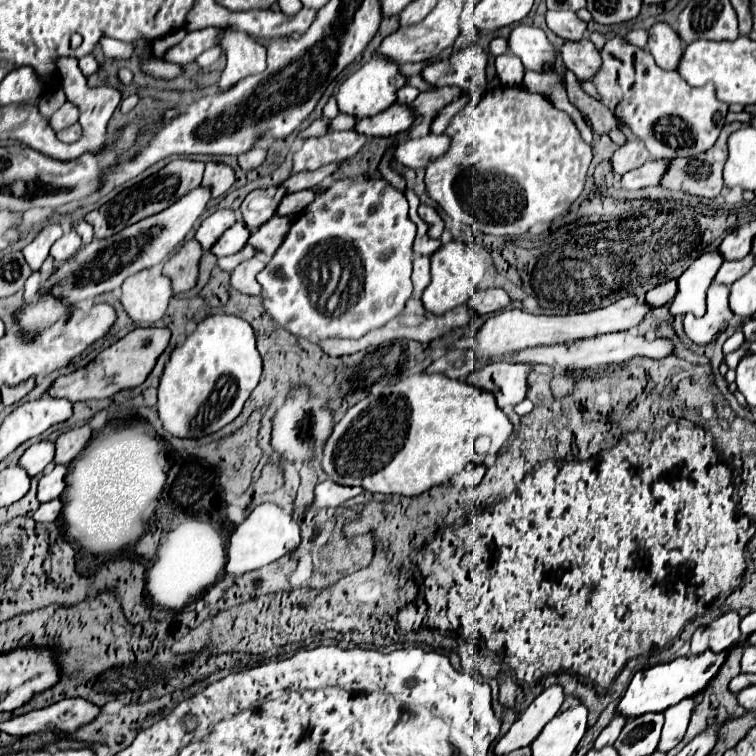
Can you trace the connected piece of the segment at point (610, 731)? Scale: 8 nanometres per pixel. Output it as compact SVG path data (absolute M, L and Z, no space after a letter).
M625 716L613 718L613 722L611 722L611 724L599 734L599 738L595 740L595 748L603 748L603 746L615 744L615 740L617 740L617 736L619 736L619 732L623 730L625 724L627 724L627 718L625 718Z

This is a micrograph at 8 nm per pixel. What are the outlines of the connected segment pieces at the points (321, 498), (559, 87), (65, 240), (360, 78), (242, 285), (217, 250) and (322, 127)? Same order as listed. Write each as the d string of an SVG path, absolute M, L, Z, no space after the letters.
M325 480L321 484L317 484L315 488L315 502L313 506L317 508L335 508L345 504L349 498L355 498L363 492L363 488L355 486L355 488L347 488L347 486L339 486L333 480Z
M525 72L525 80L523 86L533 92L533 94L541 94L545 96L557 110L563 110L565 114L569 114L569 118L575 122L577 130L581 132L583 140L587 144L591 144L593 138L593 130L589 128L589 124L585 122L583 114L569 102L565 86L561 82L561 78L557 74L537 74L537 72Z
M69 230L67 234L63 234L63 238L59 238L59 240L51 246L51 252L49 252L49 254L53 256L55 264L61 264L61 262L65 262L67 258L71 258L73 254L77 254L81 246L83 246L83 244L81 244L79 234L77 234L75 230Z
M373 58L369 64L365 64L361 70L351 74L337 92L337 106L341 114L351 114L357 120L375 116L383 110L387 110L395 102L397 90L405 84L405 80L399 74L399 68L389 58Z
M255 256L251 260L245 260L245 264L239 264L233 274L231 274L231 286L241 292L241 294L249 294L249 296L261 296L261 288L259 282L255 280L255 276L265 268L265 264Z
M237 220L221 238L219 242L211 248L215 256L229 256L239 252L247 244L247 236L251 236L249 228L243 224L243 220Z
M315 120L307 130L303 130L303 132L299 132L299 140L305 140L305 138L313 138L313 136L321 136L321 134L325 134L327 132L327 122L323 122L323 120Z

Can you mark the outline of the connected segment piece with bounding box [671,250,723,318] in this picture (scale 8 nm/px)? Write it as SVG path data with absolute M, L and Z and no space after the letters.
M719 250L707 252L699 256L681 276L679 276L679 292L671 302L671 314L687 314L693 312L697 318L705 314L705 296L711 286L715 272L721 268L723 256Z

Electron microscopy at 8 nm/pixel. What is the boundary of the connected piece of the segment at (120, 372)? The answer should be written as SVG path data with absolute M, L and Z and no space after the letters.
M135 328L125 338L115 342L111 348L103 350L85 368L59 376L49 390L49 396L67 398L69 402L79 402L79 400L93 400L93 398L109 398L119 390L141 386L145 378L151 374L157 358L167 348L169 338L171 338L169 328Z

